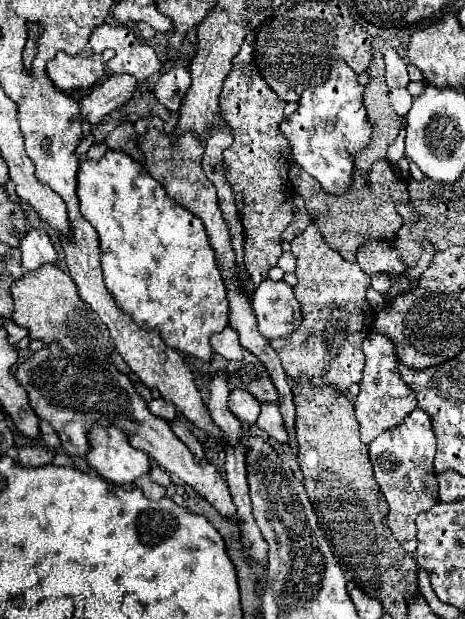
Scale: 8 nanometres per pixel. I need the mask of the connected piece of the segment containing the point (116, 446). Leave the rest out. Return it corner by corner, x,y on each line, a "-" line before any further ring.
92,426
92,432
88,432
88,440
90,450
86,454
86,460
106,482
126,486
132,484
138,476
148,474
148,456
132,448
128,436
116,426

